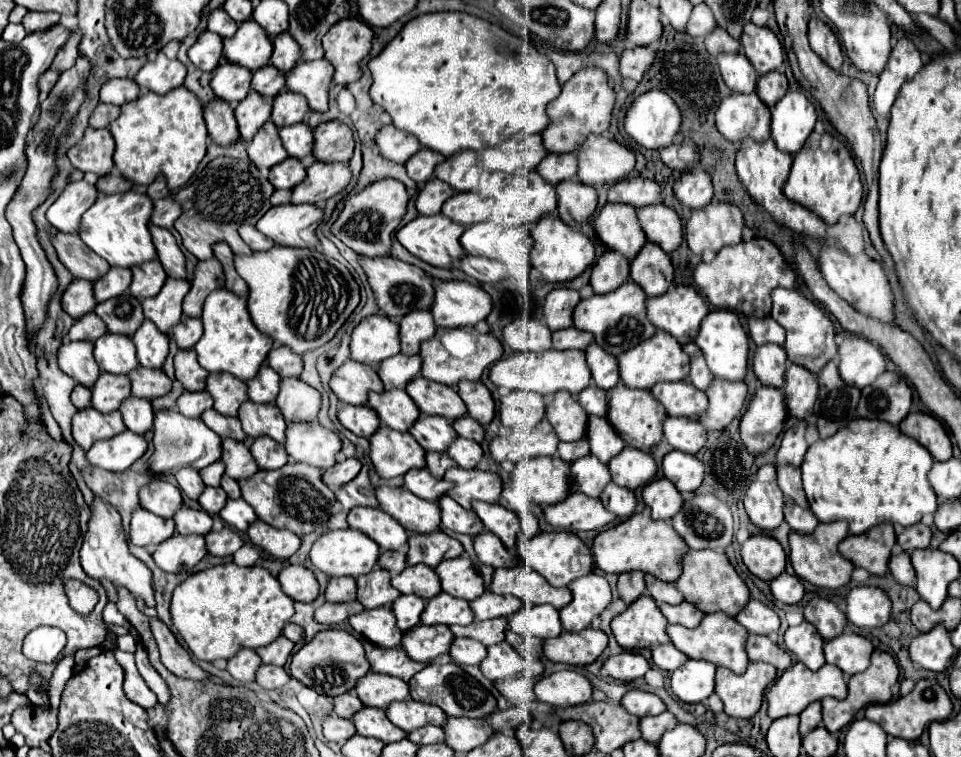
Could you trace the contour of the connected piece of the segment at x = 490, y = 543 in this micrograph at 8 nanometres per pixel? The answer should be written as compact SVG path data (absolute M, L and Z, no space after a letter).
M489 531L475 535L473 541L475 541L475 553L483 565L497 569L497 567L513 567L519 563L519 559L515 559L515 555L505 549L501 539L497 539L497 535Z

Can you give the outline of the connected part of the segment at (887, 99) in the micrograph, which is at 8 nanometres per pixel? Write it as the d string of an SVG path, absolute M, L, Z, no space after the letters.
M899 39L891 51L887 67L879 75L879 85L873 95L873 109L881 117L889 117L897 91L905 81L911 81L923 69L921 55L909 39Z

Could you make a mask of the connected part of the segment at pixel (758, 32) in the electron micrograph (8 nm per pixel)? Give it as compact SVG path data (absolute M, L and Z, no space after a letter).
M747 23L741 37L743 53L753 63L759 75L775 71L783 63L783 45L769 27Z

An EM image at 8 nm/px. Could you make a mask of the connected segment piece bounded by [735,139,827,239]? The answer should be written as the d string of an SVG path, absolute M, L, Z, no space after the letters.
M743 139L741 149L737 151L735 169L737 169L737 177L747 187L747 191L755 199L755 203L759 203L767 213L771 213L771 217L775 217L777 223L789 227L795 233L811 235L811 237L817 237L817 239L825 237L827 225L813 211L807 211L803 205L791 203L783 195L781 189L783 189L787 175L789 175L789 169L791 169L791 153L777 149L773 139L767 139L767 141L761 141L761 143L755 141L755 139Z

